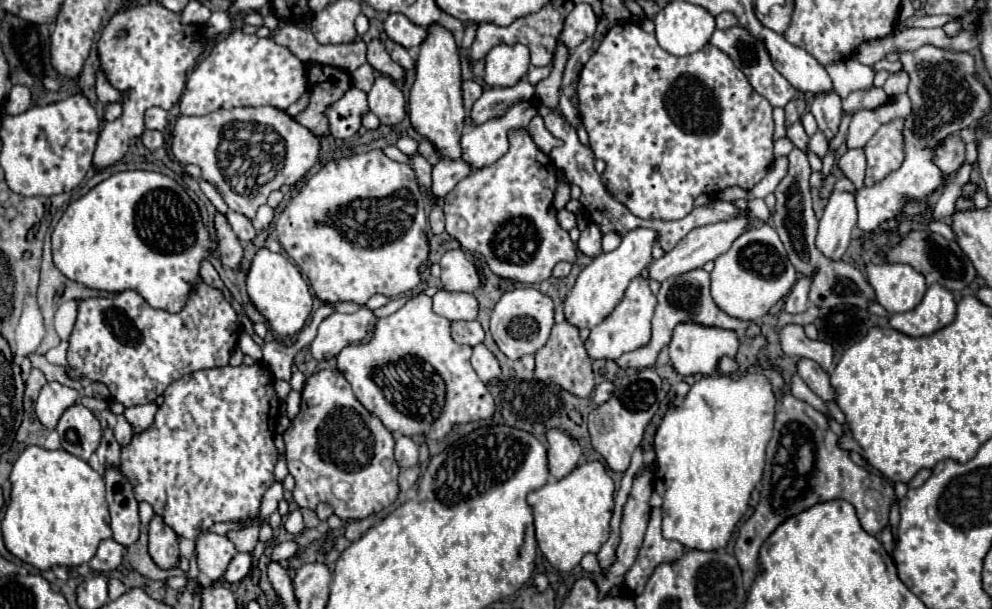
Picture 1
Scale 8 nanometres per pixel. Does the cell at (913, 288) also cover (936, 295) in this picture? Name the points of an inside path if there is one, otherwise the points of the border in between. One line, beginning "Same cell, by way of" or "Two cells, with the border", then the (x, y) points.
Two cells, with the border (889, 316), (913, 310), (915, 306), (918, 306), (921, 303), (921, 300), (923, 299), (925, 292), (927, 291), (928, 285)

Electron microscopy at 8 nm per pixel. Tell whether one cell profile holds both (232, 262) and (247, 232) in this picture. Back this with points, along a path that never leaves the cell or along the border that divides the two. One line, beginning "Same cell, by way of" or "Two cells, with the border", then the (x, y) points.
Two cells, with the border (225, 215), (233, 232), (243, 243)

